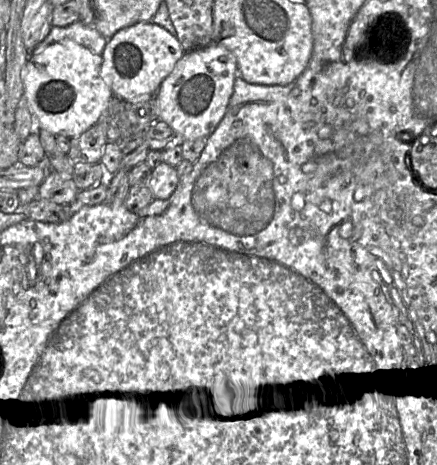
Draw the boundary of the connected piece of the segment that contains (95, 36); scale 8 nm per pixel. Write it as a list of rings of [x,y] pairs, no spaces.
[[[77,20],[64,27],[52,26],[49,34],[31,53],[38,54],[48,45],[62,41],[63,39],[71,39],[98,55],[102,54],[108,41],[94,25],[86,25]]]

